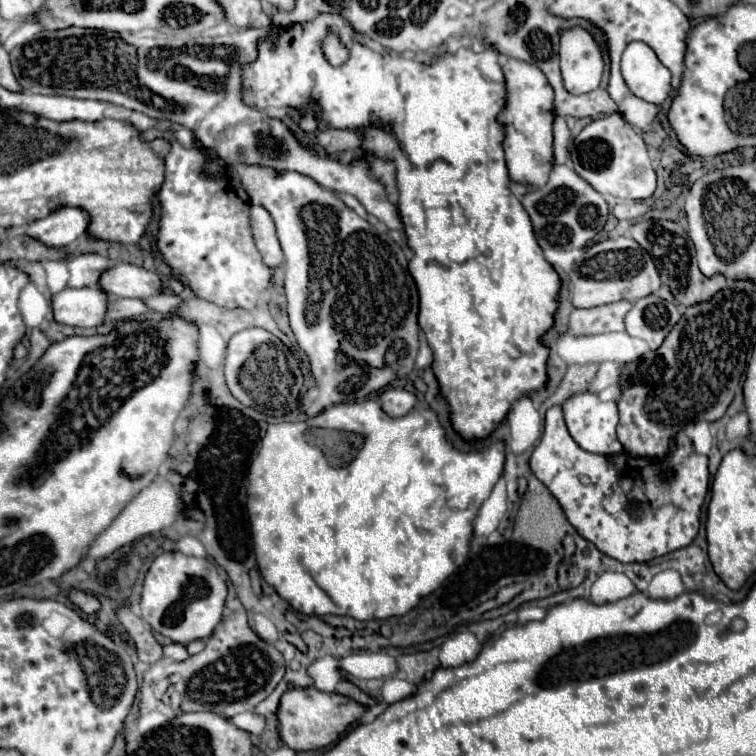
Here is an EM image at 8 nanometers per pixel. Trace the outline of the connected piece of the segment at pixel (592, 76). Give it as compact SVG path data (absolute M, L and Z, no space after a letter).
M582 28L562 32L560 68L564 88L570 94L584 94L598 88L604 70L604 60L592 34Z

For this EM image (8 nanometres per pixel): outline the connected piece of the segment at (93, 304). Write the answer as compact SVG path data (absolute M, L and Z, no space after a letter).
M96 286L64 288L52 296L54 320L66 326L92 328L104 322L108 296Z

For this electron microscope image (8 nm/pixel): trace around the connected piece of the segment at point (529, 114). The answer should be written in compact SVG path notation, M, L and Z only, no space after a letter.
M506 58L502 66L506 76L506 106L498 120L506 126L506 164L510 178L520 184L542 188L554 166L552 156L552 122L554 122L554 90L542 70L514 58Z

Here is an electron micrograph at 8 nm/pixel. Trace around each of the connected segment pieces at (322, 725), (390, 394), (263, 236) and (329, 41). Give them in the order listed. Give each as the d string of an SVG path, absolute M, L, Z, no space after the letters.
M314 686L290 688L280 698L278 734L280 734L280 740L296 752L318 750L336 742L344 734L344 728L350 726L354 720L358 720L362 714L364 714L364 706L360 706L358 702L342 694L320 692Z
M390 388L382 394L382 410L394 418L408 414L414 408L414 404L416 404L416 396L406 390Z
M252 206L252 234L254 242L264 258L264 264L268 268L276 268L284 262L284 254L280 248L280 242L276 238L276 228L272 222L272 216L262 206Z
M330 32L330 34L324 38L322 50L324 50L326 60L328 60L332 66L344 64L344 62L348 60L348 56L350 56L346 44L342 44L342 40L340 40L340 36L338 36L336 32Z

